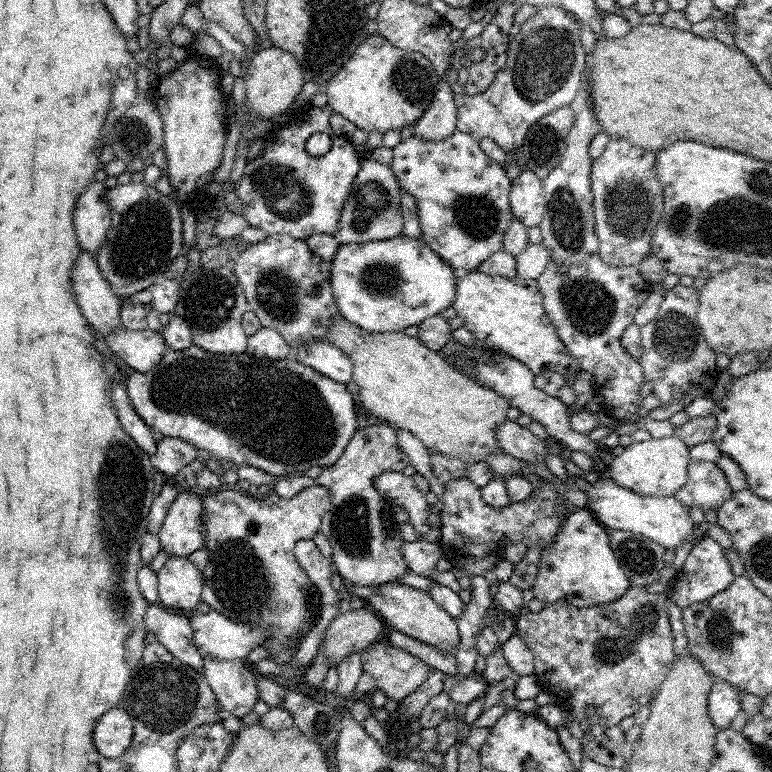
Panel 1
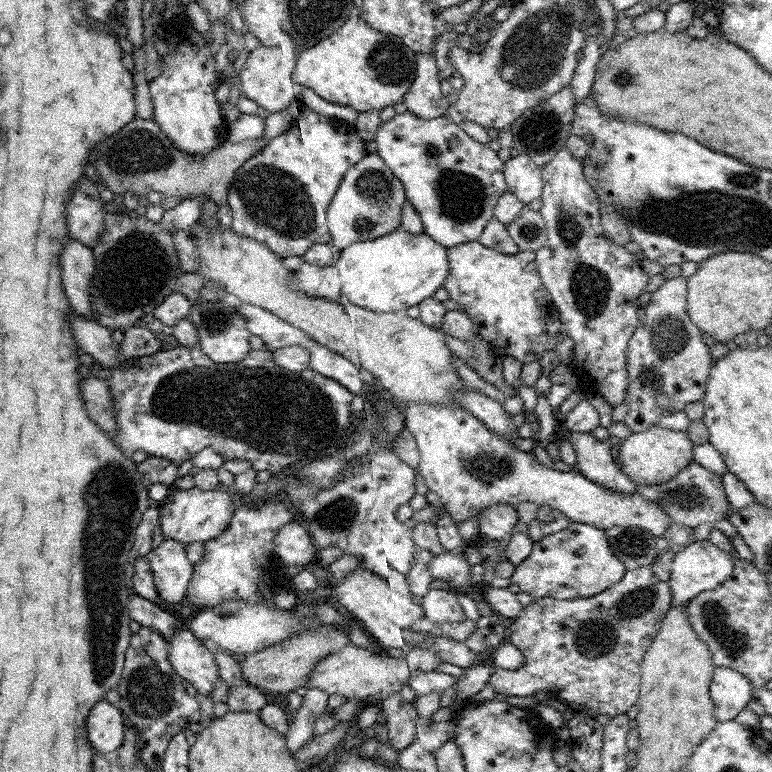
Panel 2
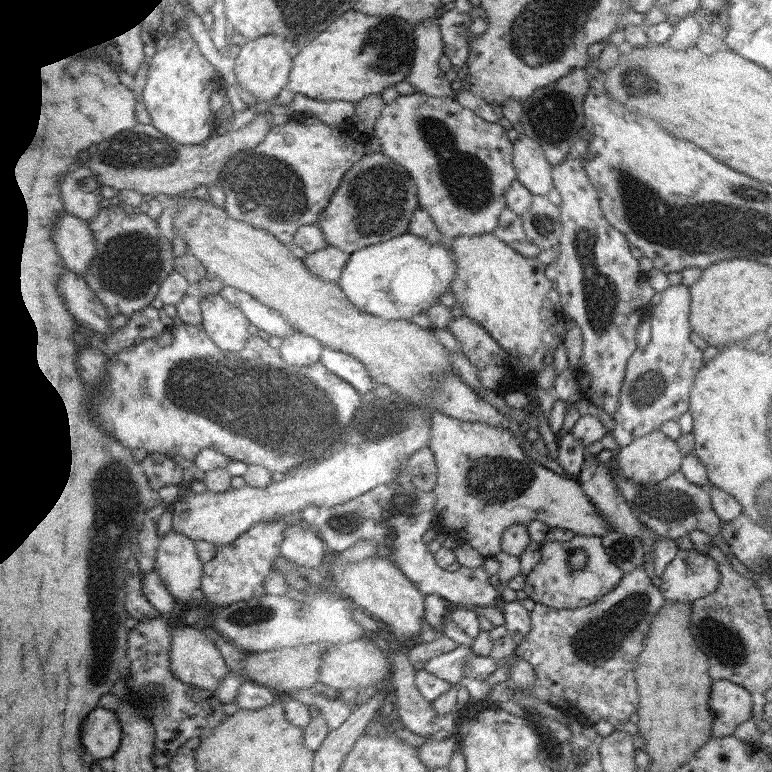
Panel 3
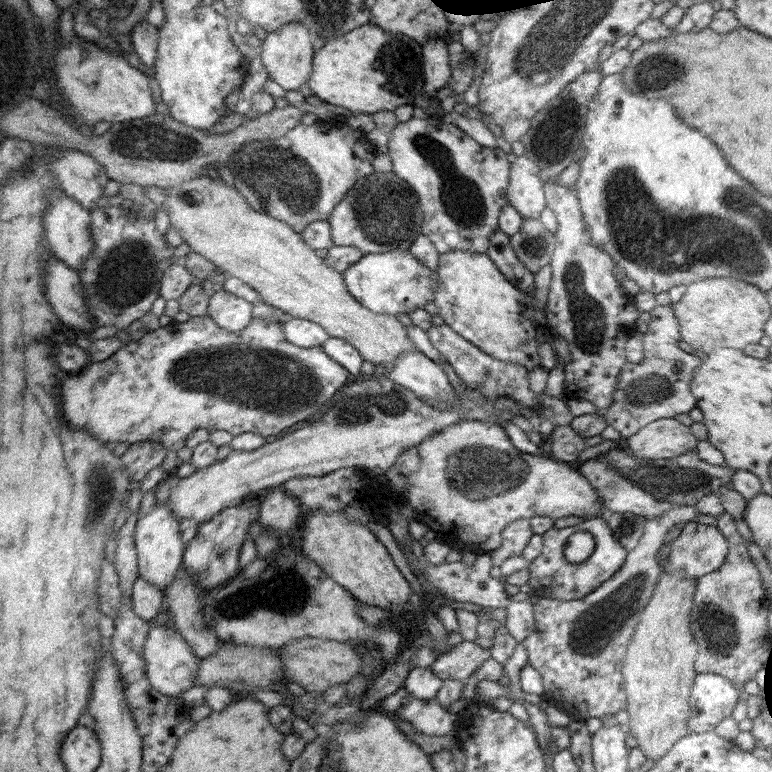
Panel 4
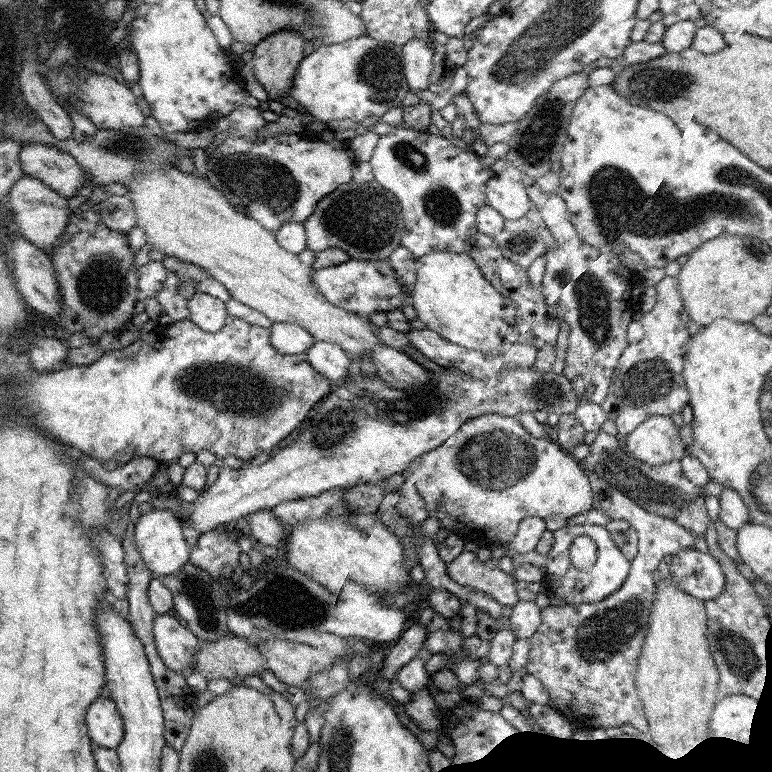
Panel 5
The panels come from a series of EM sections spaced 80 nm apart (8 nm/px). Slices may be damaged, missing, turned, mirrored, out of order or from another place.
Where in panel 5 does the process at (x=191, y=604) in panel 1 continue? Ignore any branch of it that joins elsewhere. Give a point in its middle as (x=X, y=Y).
(x=160, y=537)

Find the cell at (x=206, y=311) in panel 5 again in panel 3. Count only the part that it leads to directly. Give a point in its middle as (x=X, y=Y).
(x=228, y=326)

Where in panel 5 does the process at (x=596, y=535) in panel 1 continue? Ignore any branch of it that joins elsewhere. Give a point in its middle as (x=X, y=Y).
(x=612, y=568)

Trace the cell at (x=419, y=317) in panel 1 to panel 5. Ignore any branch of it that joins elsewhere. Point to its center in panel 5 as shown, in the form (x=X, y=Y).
(x=359, y=287)

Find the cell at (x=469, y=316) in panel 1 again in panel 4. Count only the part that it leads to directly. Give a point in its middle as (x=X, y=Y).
(x=475, y=299)

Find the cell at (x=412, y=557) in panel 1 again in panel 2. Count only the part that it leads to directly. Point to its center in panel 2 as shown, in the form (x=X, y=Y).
(x=419, y=579)

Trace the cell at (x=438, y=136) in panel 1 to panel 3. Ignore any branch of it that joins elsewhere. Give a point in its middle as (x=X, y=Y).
(x=424, y=76)

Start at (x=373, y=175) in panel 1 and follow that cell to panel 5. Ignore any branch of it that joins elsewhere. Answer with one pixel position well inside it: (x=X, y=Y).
(x=356, y=220)

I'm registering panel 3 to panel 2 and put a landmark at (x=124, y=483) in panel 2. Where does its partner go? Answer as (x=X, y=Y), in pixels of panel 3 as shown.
(x=133, y=477)

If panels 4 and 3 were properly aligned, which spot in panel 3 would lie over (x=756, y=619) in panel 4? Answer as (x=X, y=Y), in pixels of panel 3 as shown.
(x=763, y=634)

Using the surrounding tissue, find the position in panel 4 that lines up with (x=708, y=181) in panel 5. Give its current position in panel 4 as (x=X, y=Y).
(x=699, y=207)

